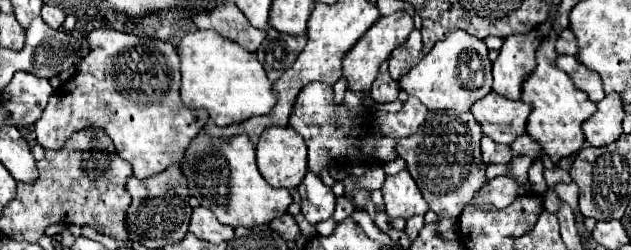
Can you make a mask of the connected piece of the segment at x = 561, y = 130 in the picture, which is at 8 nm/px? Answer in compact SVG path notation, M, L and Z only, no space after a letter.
M550 31L550 35L540 43L536 51L536 69L524 79L522 101L530 101L534 105L528 117L526 133L538 139L540 145L544 147L544 153L557 163L562 158L576 155L580 147L584 147L582 123L596 111L596 103L588 101L588 95L572 85L568 73L556 67L556 59L560 55L554 43L556 43L556 33Z

